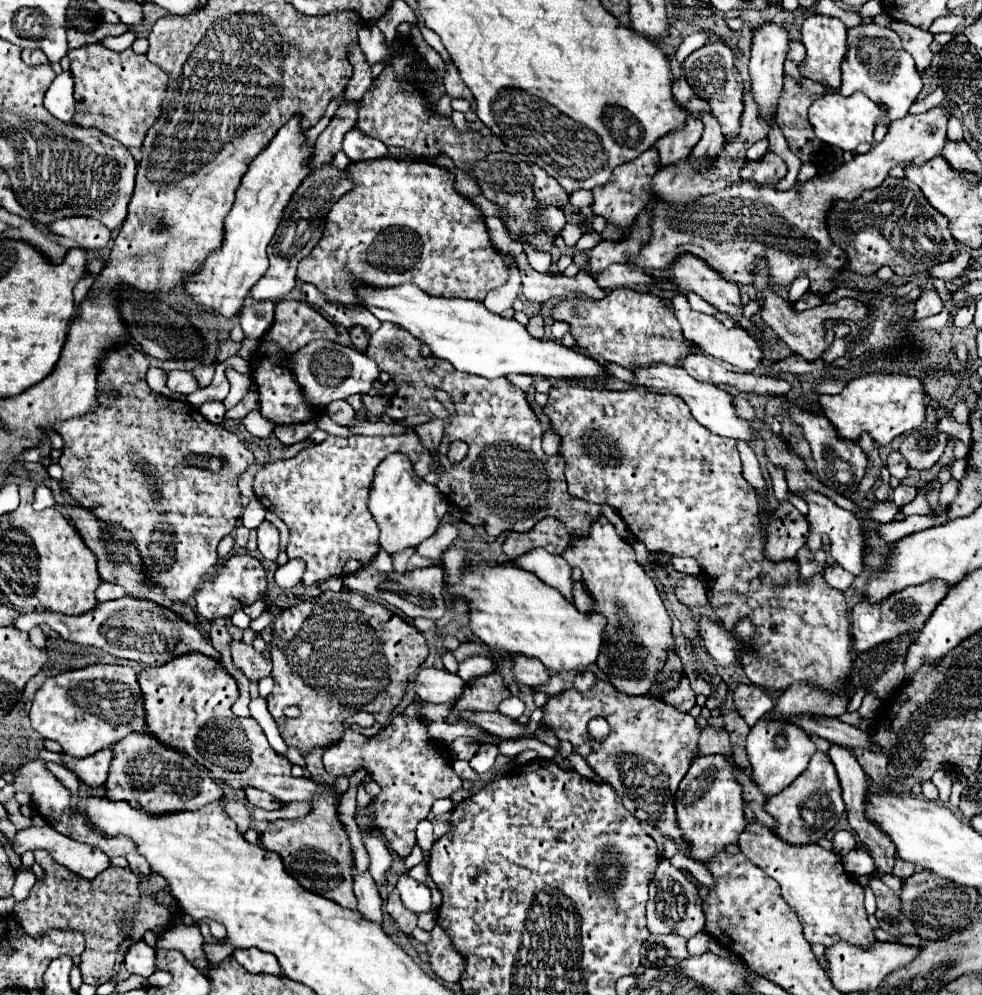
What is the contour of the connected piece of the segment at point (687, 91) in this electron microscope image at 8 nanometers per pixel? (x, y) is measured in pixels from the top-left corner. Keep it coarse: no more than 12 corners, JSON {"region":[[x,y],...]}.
{"region":[[682,75],[674,85],[674,101],[684,107],[695,97],[688,85],[685,75]]}

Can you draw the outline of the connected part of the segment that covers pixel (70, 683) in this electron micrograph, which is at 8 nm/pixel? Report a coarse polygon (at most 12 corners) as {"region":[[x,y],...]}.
{"region":[[132,667],[50,677],[30,721],[70,757],[146,733]]}

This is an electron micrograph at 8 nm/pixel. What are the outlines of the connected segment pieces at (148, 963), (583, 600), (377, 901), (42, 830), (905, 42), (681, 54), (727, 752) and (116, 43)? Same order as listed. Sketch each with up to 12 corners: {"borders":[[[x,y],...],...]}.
{"borders":[[[138,941],[126,951],[130,973],[150,977],[156,971],[156,949]],[[580,580],[573,582],[574,603],[581,613],[594,601]],[[354,871],[364,919],[382,925],[382,899],[370,873]],[[32,825],[16,833],[14,851],[50,853],[90,881],[110,865],[106,853]],[[892,21],[902,47],[914,57],[918,73],[932,61],[932,33]],[[704,32],[688,35],[676,49],[676,59],[682,63],[692,51],[706,45]],[[702,729],[696,757],[720,753],[732,761],[730,733]],[[132,31],[118,37],[104,37],[102,45],[112,51],[124,51],[136,35]]]}

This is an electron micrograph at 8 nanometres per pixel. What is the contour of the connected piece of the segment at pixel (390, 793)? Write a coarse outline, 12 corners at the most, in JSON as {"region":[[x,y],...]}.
{"region":[[426,721],[326,749],[330,775],[366,767],[376,829],[408,857],[432,803],[462,787]]}

